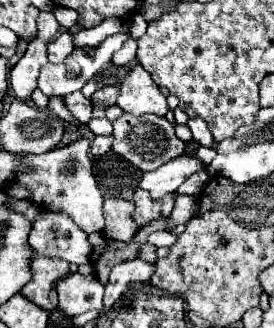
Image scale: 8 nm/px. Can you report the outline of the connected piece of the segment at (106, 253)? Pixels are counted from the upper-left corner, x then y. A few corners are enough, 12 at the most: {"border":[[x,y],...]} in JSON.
{"border":[[167,218],[147,224],[129,244],[89,234],[93,266],[107,284],[115,264],[137,258],[151,232],[165,230]]}

